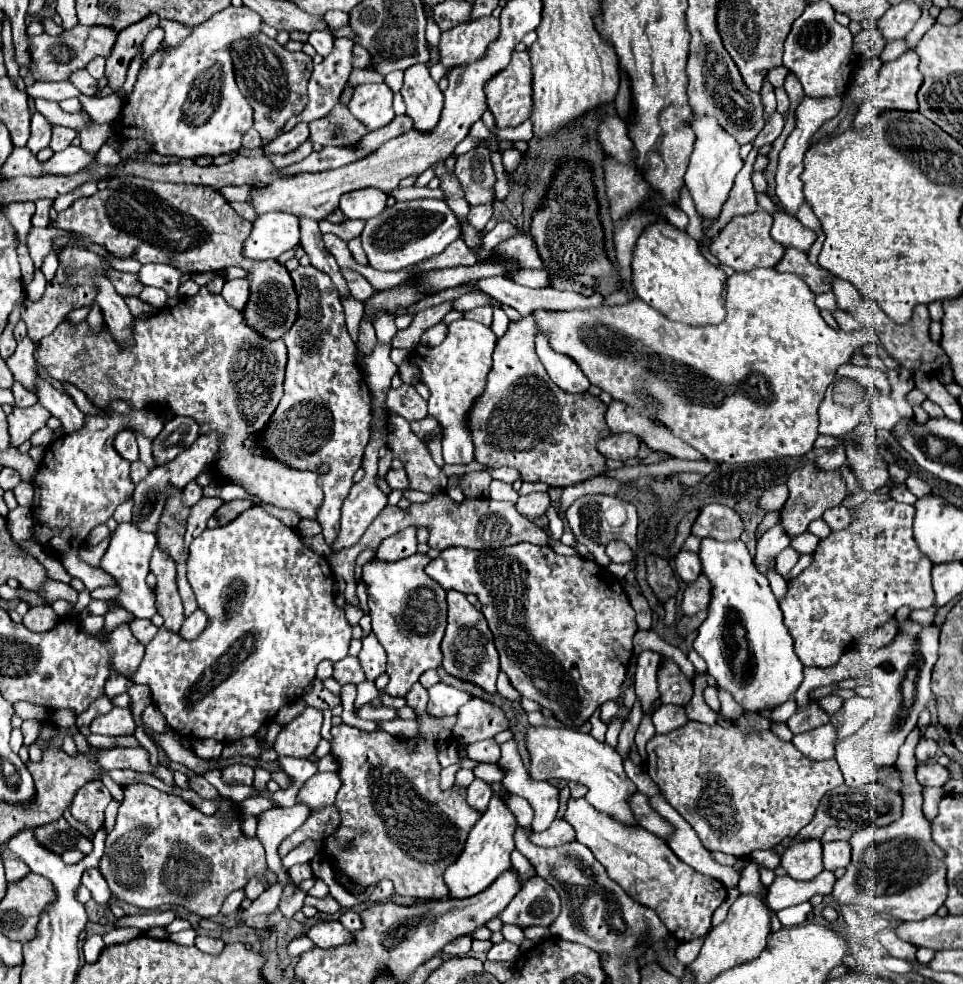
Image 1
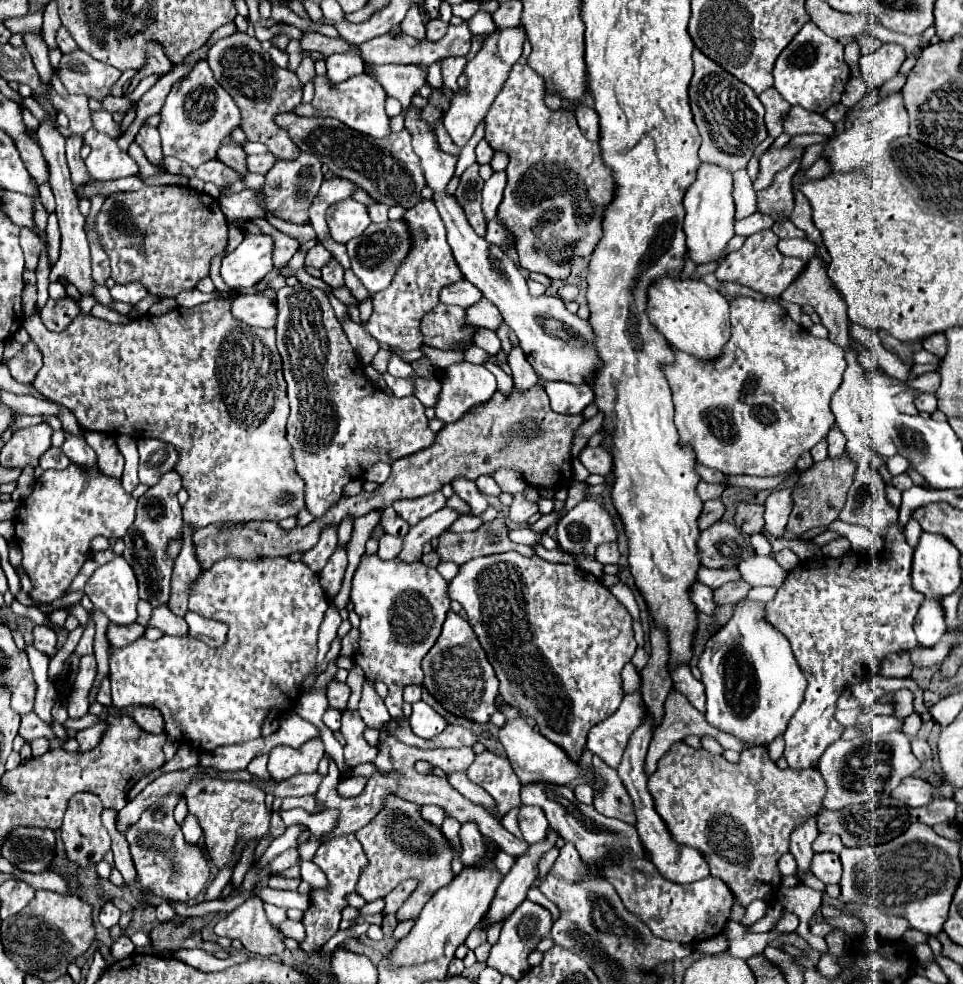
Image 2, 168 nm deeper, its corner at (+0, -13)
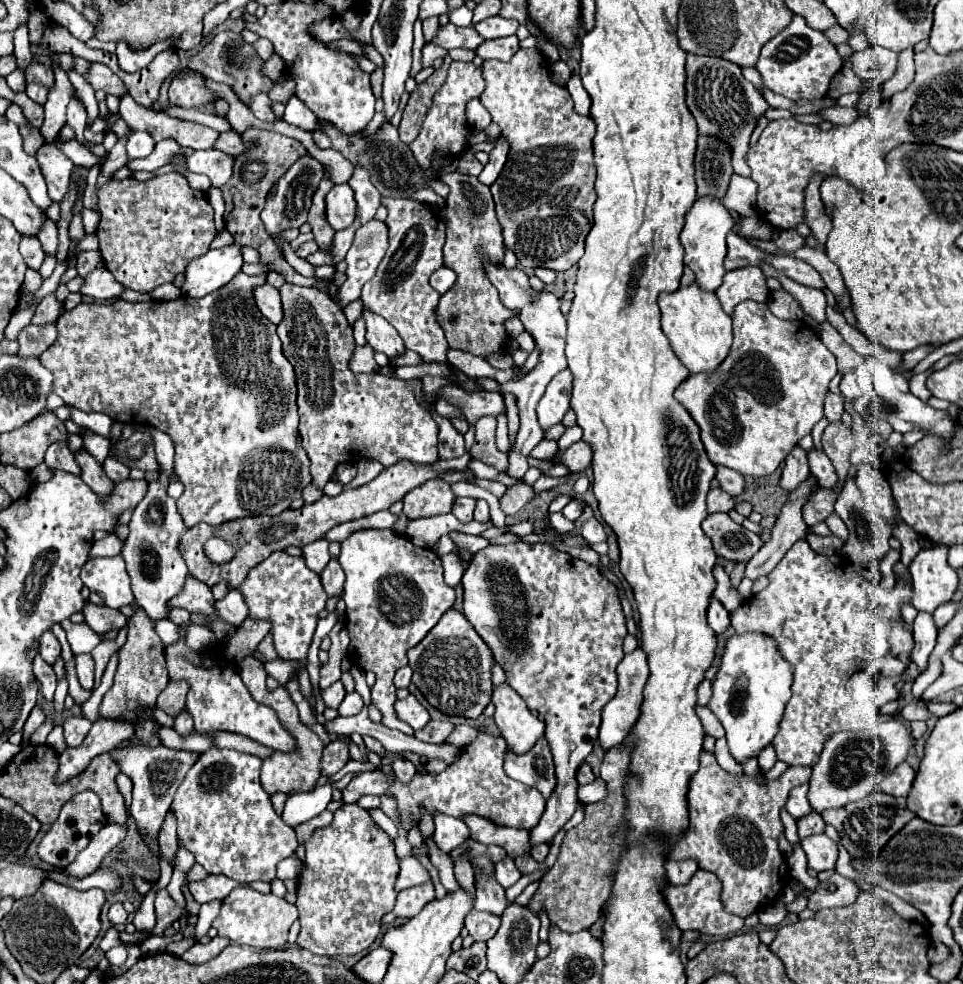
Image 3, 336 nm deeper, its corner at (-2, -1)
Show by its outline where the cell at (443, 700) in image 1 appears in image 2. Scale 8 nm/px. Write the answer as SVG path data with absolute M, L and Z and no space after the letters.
M417 701L413 703L413 713L409 717L409 727L417 737L429 739L439 735L445 729L445 719L441 715L437 715L427 703Z

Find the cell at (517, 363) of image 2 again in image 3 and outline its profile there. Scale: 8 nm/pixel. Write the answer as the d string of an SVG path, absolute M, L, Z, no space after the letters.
M562 512L550 513L549 521L561 533L575 533L575 524L569 521Z

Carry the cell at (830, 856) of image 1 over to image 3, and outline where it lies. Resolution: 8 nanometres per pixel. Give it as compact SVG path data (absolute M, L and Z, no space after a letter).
M811 835L809 839L801 841L801 847L807 853L809 867L815 869L817 873L835 869L839 851L837 851L837 843L827 835Z

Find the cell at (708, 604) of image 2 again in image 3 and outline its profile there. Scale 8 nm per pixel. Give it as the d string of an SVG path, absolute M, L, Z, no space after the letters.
M711 597L711 603L709 603L709 609L707 609L707 621L709 621L709 627L715 631L715 633L723 633L725 627L729 625L729 611L723 607L723 603L715 597Z

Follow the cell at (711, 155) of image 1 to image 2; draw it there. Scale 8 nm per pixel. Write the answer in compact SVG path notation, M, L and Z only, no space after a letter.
M701 165L697 171L697 179L693 187L685 193L685 245L687 255L695 265L703 263L719 263L723 257L723 251L729 243L729 239L735 235L735 203L733 203L733 183L731 183L731 171L725 171L723 167L713 165Z

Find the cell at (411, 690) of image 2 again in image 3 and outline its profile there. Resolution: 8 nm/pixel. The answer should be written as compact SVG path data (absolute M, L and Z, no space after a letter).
M409 667L399 669L399 671L395 673L395 687L397 687L397 689L409 687L409 685L411 685L411 675L413 675L413 671L411 671Z

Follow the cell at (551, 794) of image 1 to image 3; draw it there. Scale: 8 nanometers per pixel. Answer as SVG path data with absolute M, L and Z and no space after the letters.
M479 733L479 737L461 749L461 759L453 765L449 765L439 775L415 775L409 785L403 785L395 779L391 785L389 779L381 771L361 771L355 773L351 783L343 791L345 803L355 803L363 795L383 795L393 793L399 803L399 813L403 827L409 829L411 819L419 821L419 805L425 805L429 813L441 811L453 817L461 817L465 813L475 813L481 817L487 817L499 825L505 827L519 827L519 829L533 829L543 811L545 811L545 799L539 795L539 791L507 777L503 771L503 759L507 755L507 745L501 737L493 737L487 733Z

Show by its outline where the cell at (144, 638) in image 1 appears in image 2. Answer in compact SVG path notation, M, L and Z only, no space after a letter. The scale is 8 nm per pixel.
M109 623L107 627L107 641L113 647L125 647L127 643L133 643L135 639L139 639L143 635L145 627L141 627L139 623L133 625L113 625Z

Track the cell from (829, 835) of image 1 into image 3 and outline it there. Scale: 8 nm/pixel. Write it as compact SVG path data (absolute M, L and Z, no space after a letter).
M811 813L811 815L803 817L803 819L799 819L799 821L797 821L797 827L799 827L799 837L805 839L805 837L809 837L809 835L823 833L827 825L825 825L825 821L823 821L823 817L821 817L819 813Z

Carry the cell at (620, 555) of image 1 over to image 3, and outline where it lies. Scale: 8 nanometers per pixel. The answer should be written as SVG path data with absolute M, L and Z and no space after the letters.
M593 517L583 525L583 537L593 545L593 543L605 543L607 541L607 533L603 529L603 525Z

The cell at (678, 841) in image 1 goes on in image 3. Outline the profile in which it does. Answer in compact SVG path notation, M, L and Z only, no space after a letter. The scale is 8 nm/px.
M683 859L683 861L665 861L665 871L667 871L667 879L669 883L675 885L685 885L693 873L699 869L699 865L695 865L695 859Z

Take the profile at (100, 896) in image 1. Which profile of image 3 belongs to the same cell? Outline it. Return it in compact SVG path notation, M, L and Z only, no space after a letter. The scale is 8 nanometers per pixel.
M113 903L111 909L109 909L109 921L113 925L119 925L119 923L125 923L127 921L127 911L123 909L121 903Z

